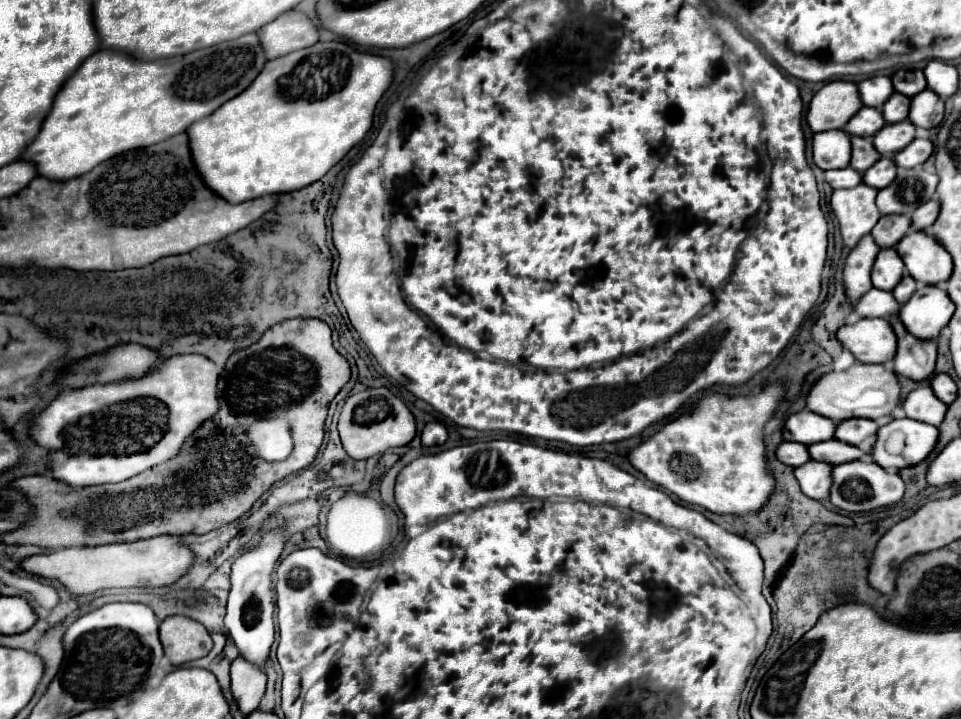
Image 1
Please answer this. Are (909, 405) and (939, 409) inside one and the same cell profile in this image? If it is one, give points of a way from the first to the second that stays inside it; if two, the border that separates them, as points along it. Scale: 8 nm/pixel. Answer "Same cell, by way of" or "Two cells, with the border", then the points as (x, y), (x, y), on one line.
Same cell, by way of (936, 406)

